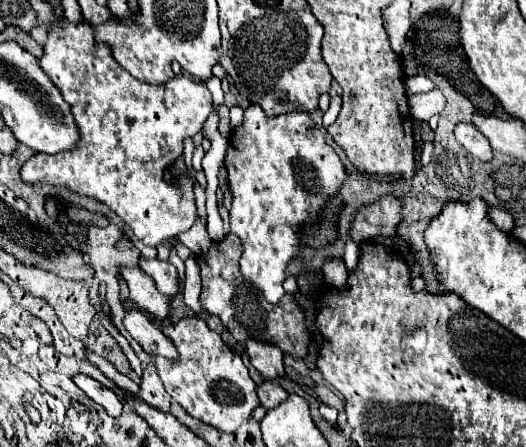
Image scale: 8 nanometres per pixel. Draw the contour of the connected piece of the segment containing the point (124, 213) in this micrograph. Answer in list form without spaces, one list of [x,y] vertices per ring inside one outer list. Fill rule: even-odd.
[[[63,22],[49,30],[47,44],[43,46],[45,54],[39,60],[41,66],[49,66],[51,82],[61,90],[63,100],[71,106],[75,118],[79,140],[73,150],[59,154],[35,154],[21,168],[21,180],[27,184],[51,184],[65,186],[81,196],[95,198],[111,208],[119,218],[123,218],[135,236],[145,246],[159,246],[165,240],[177,238],[181,232],[193,226],[196,216],[196,198],[189,176],[177,178],[179,188],[187,186],[189,190],[177,190],[165,180],[165,170],[181,156],[183,138],[197,134],[203,128],[203,122],[211,114],[211,94],[205,84],[193,82],[187,76],[177,76],[167,86],[147,86],[133,78],[127,70],[121,68],[113,58],[111,46],[95,40],[95,30],[91,24],[69,24]]]

